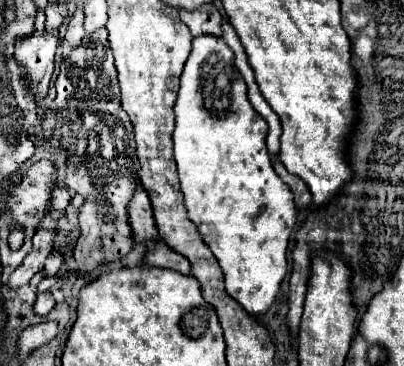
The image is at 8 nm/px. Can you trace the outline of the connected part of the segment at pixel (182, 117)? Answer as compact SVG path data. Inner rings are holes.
M211 34L193 38L193 50L185 62L175 102L173 144L181 192L185 196L189 218L195 222L223 268L227 292L253 316L267 312L281 288L281 280L287 274L289 236L297 222L293 192L275 174L267 154L265 136L267 122L263 122L247 100L247 86L233 66L233 50L223 42L223 38L211 38Z

